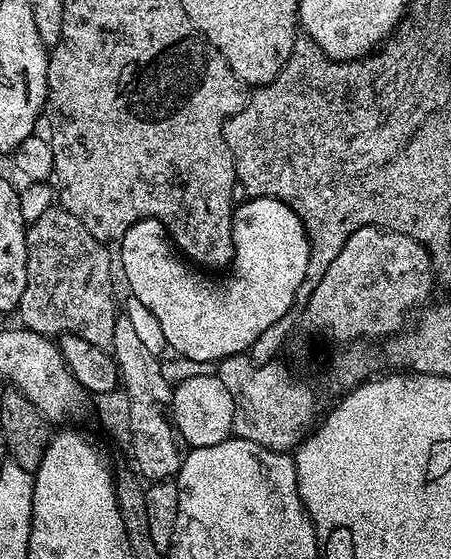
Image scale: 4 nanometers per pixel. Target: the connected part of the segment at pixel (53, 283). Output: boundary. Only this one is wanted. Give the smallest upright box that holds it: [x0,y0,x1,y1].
[18,205,118,348]

